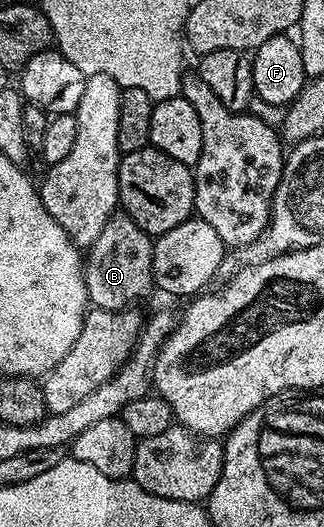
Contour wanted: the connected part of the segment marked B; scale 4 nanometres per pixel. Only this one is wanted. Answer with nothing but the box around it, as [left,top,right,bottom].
[84,214,154,310]

